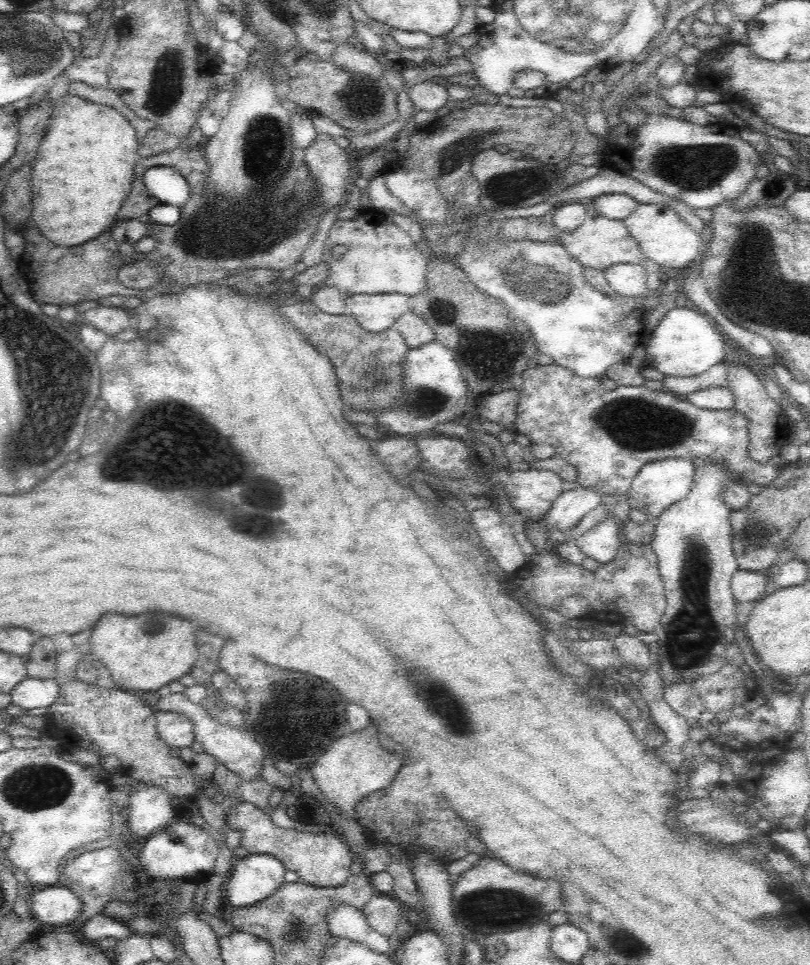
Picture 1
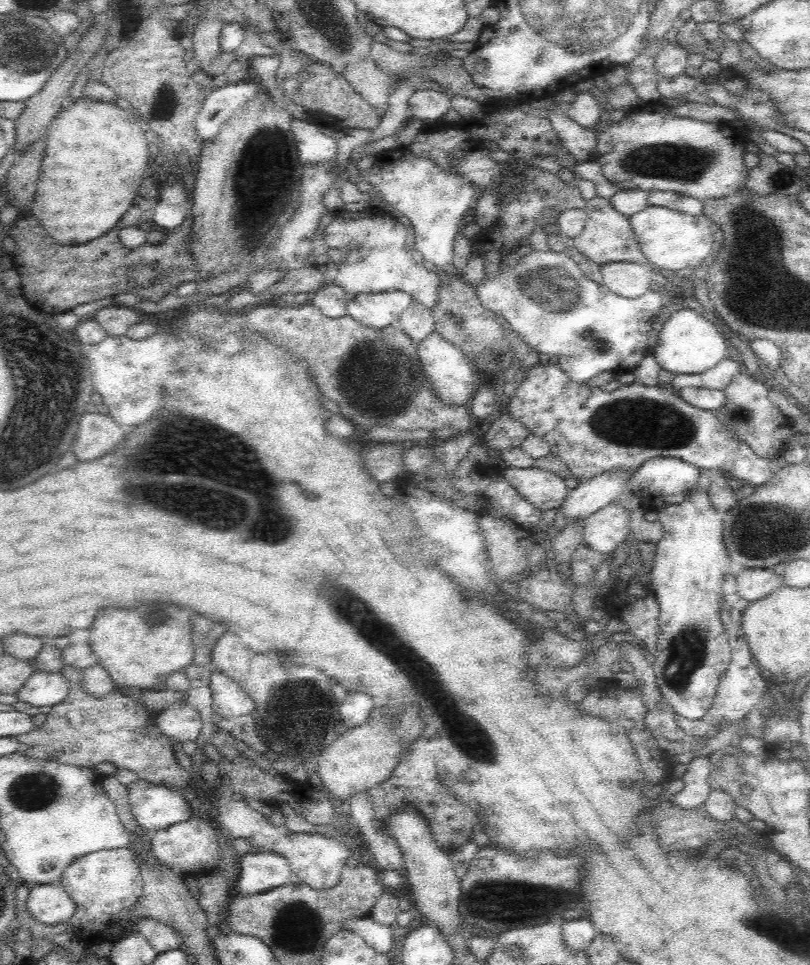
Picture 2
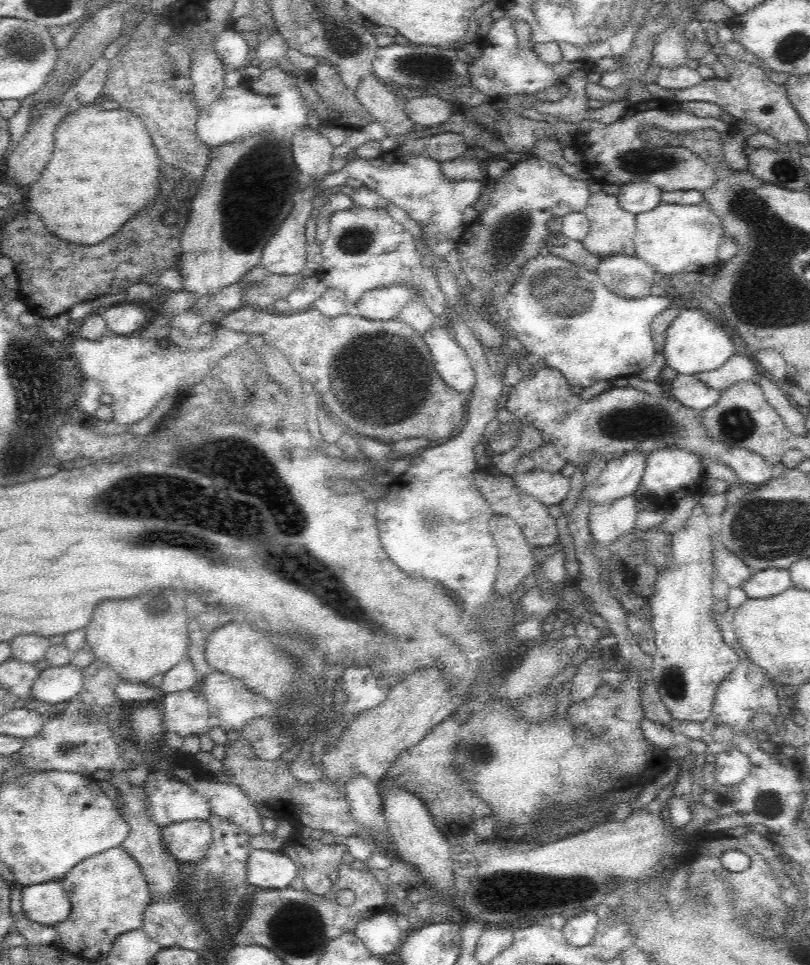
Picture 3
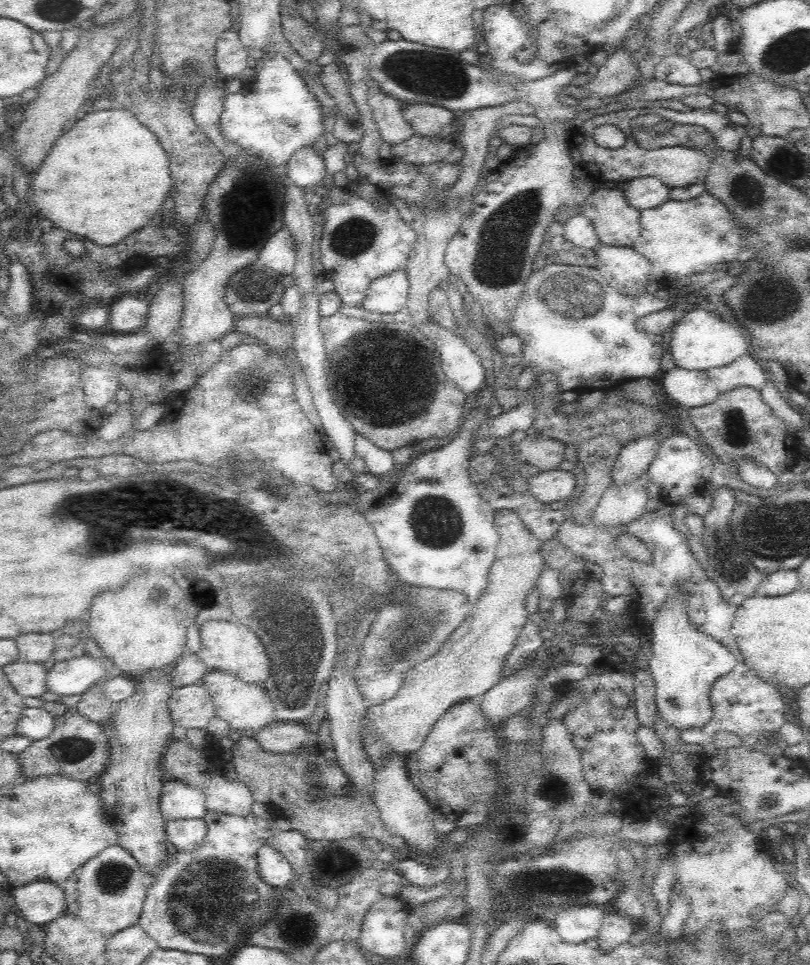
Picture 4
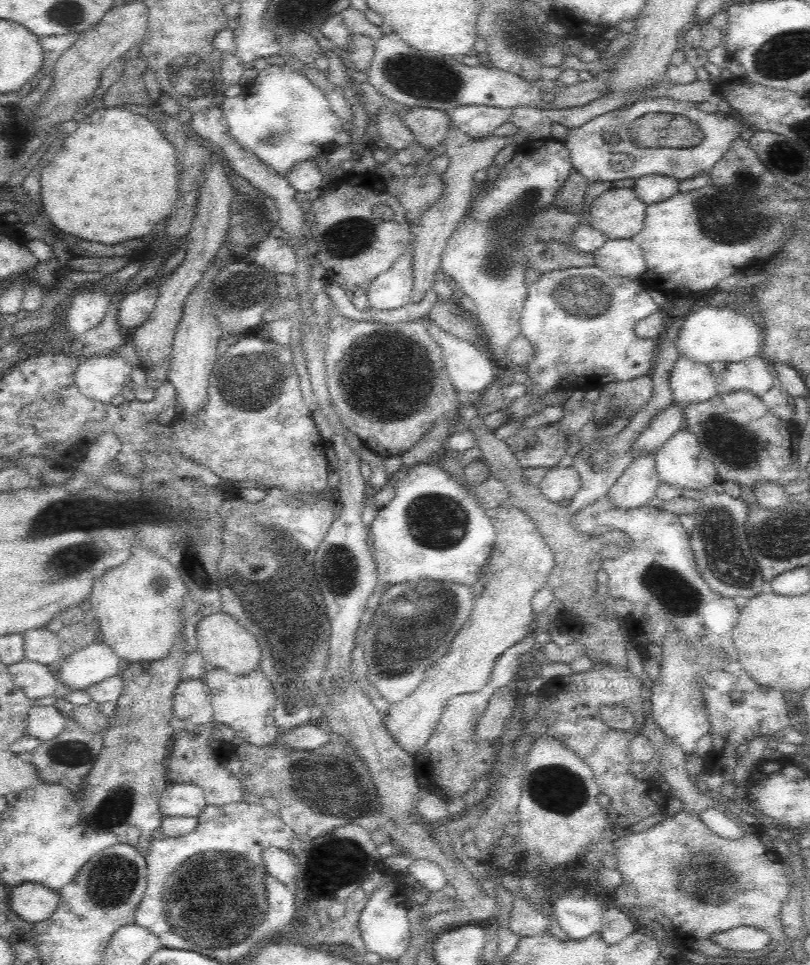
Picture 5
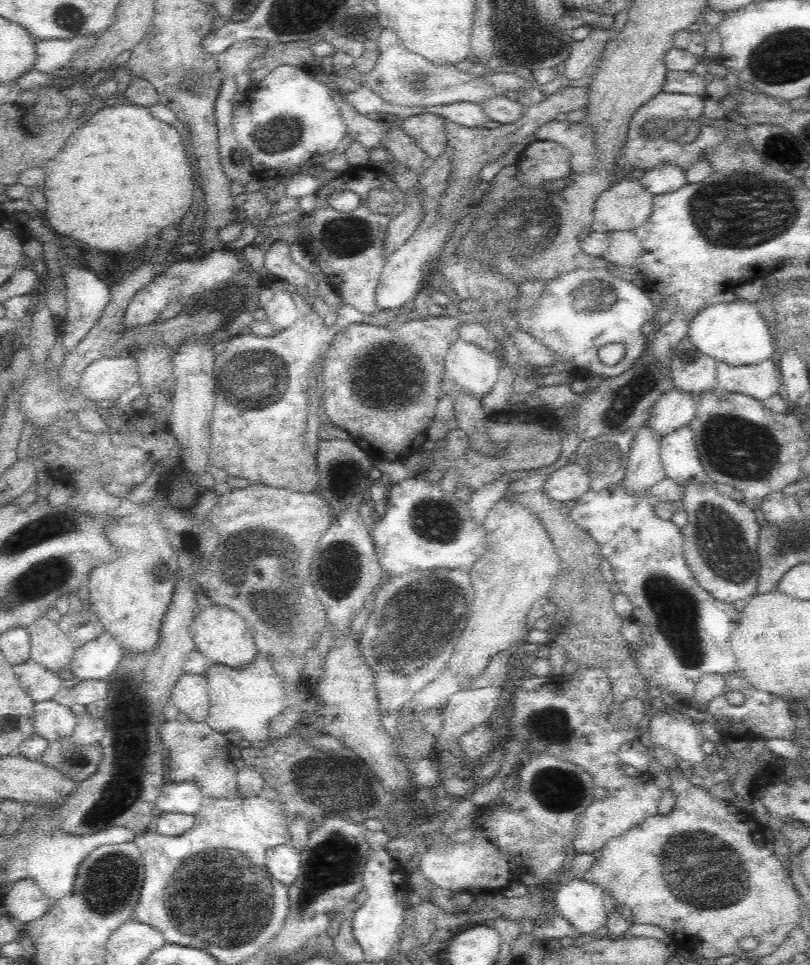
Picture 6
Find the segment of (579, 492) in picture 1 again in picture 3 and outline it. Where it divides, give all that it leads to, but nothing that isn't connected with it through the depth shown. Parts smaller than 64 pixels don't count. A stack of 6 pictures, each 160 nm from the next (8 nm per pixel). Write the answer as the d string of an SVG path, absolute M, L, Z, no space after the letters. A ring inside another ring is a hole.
M632 450L609 460L606 468L585 488L584 498L596 505L634 494L641 485L646 459L647 454Z

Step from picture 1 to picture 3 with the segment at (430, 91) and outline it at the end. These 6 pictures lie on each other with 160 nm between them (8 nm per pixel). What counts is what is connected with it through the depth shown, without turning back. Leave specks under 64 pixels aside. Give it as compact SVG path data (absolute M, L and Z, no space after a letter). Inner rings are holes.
M434 94L406 99L403 108L417 128L421 126L431 128L434 124L442 125L453 114L451 100L442 99Z

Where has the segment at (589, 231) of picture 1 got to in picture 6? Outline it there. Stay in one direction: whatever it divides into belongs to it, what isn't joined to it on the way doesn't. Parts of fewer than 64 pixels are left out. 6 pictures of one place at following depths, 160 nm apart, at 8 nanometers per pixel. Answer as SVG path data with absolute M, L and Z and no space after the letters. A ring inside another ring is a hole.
M620 174L594 207L591 230L634 230L652 214L654 195L644 189L642 182Z

